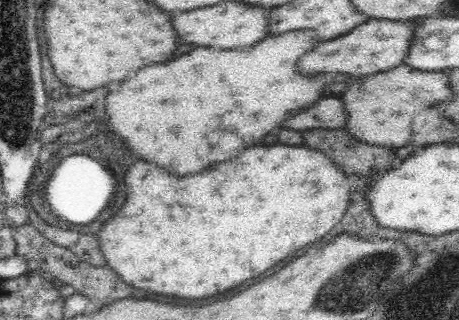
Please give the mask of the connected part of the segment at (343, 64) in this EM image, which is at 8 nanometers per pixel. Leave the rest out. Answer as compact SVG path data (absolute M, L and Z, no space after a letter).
M373 19L359 25L353 31L345 35L333 38L333 41L319 43L315 49L305 53L301 61L297 63L297 71L301 75L313 75L313 73L341 73L347 77L359 77L359 75L373 75L393 69L404 63L405 56L412 43L413 23L409 21L391 21L389 19Z

